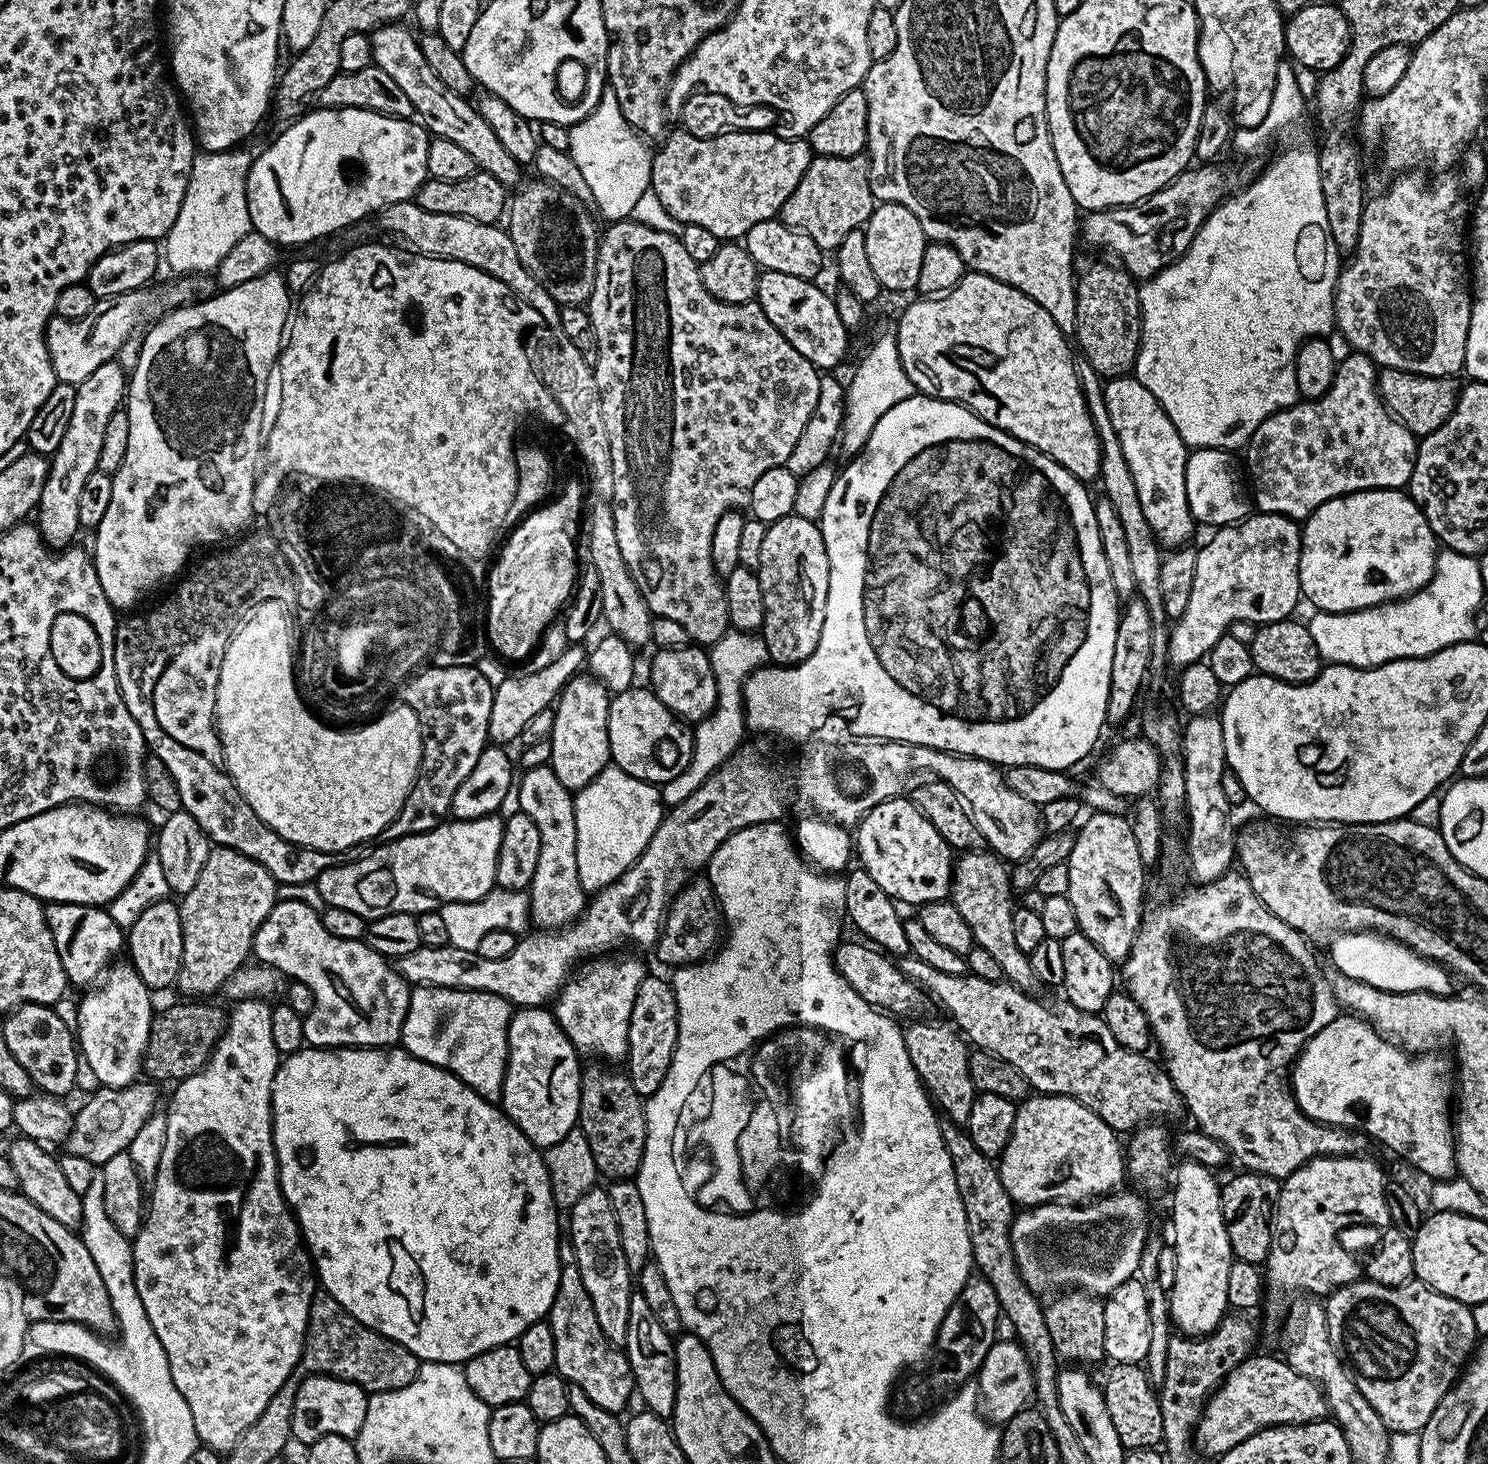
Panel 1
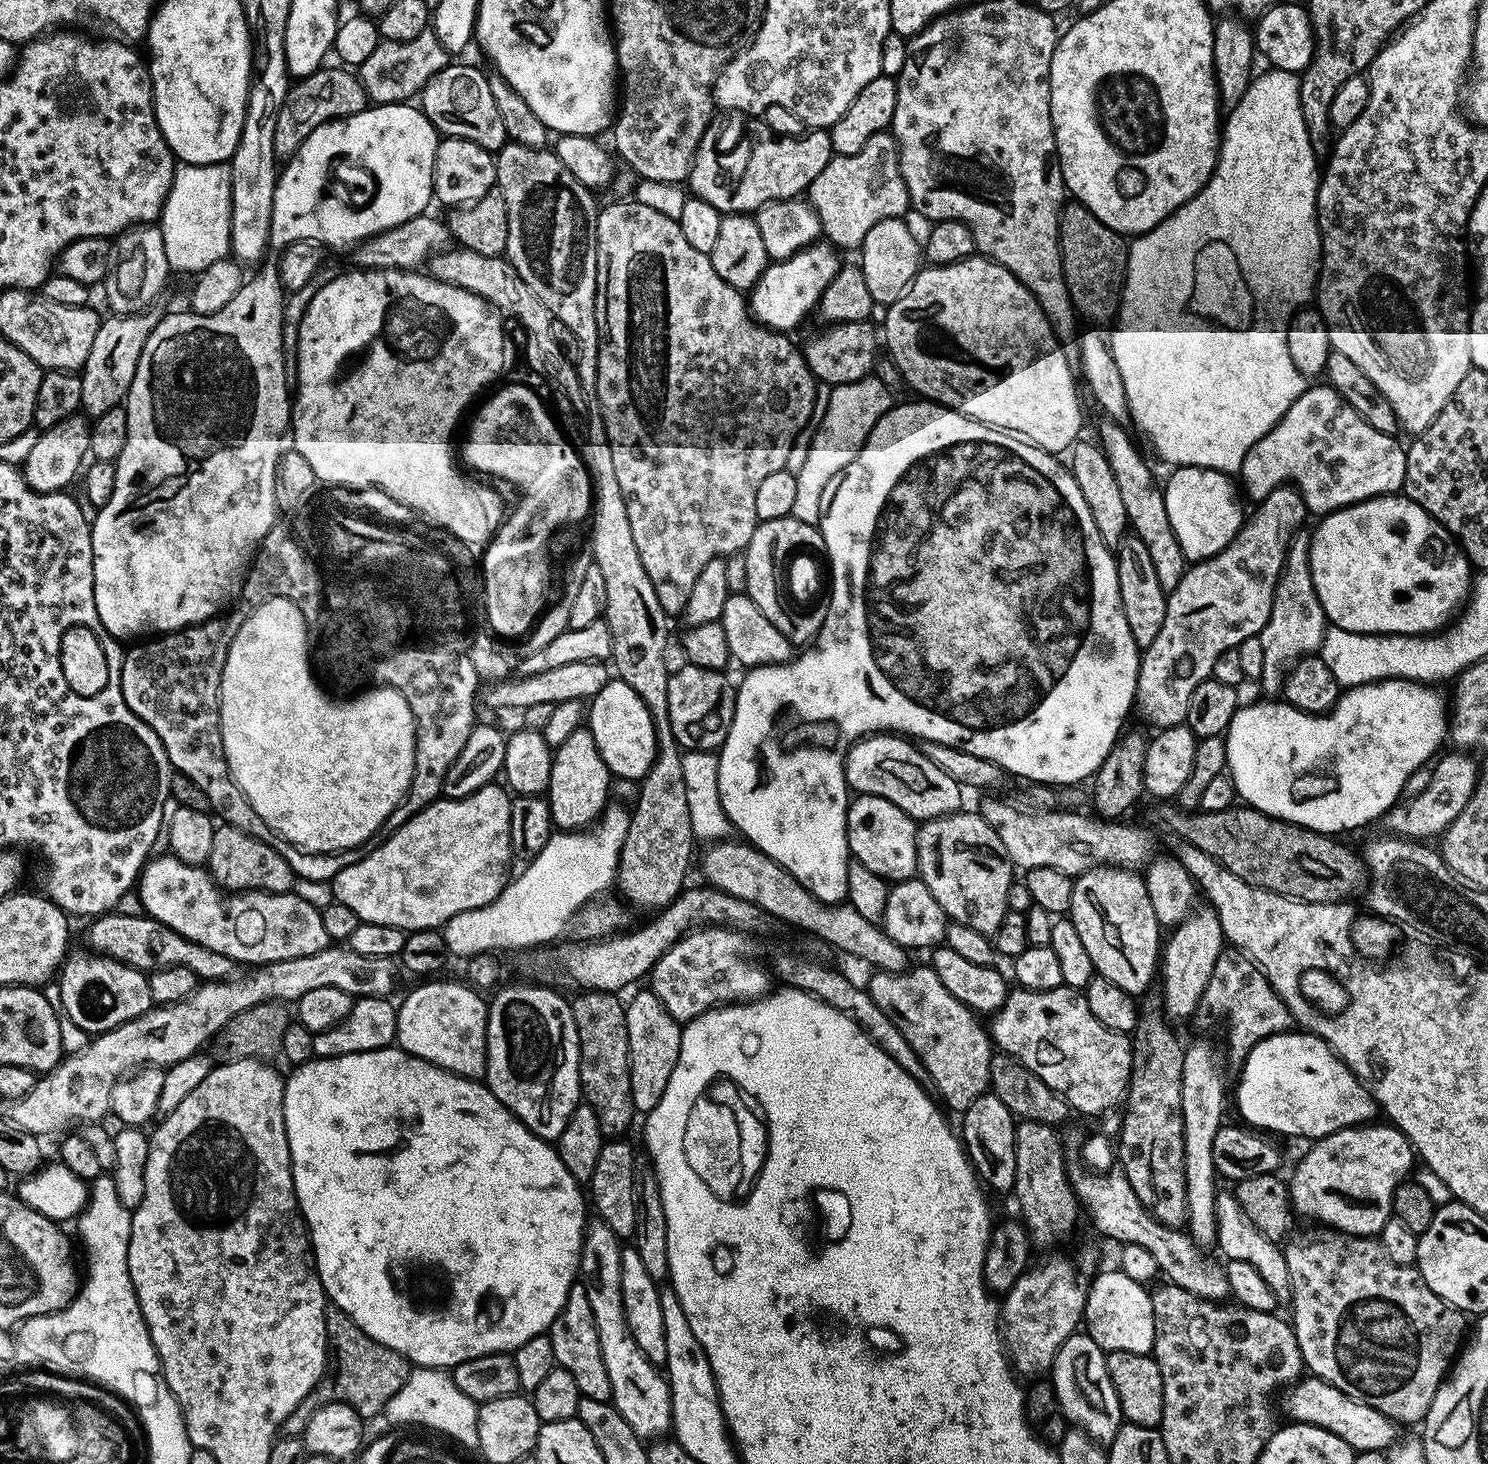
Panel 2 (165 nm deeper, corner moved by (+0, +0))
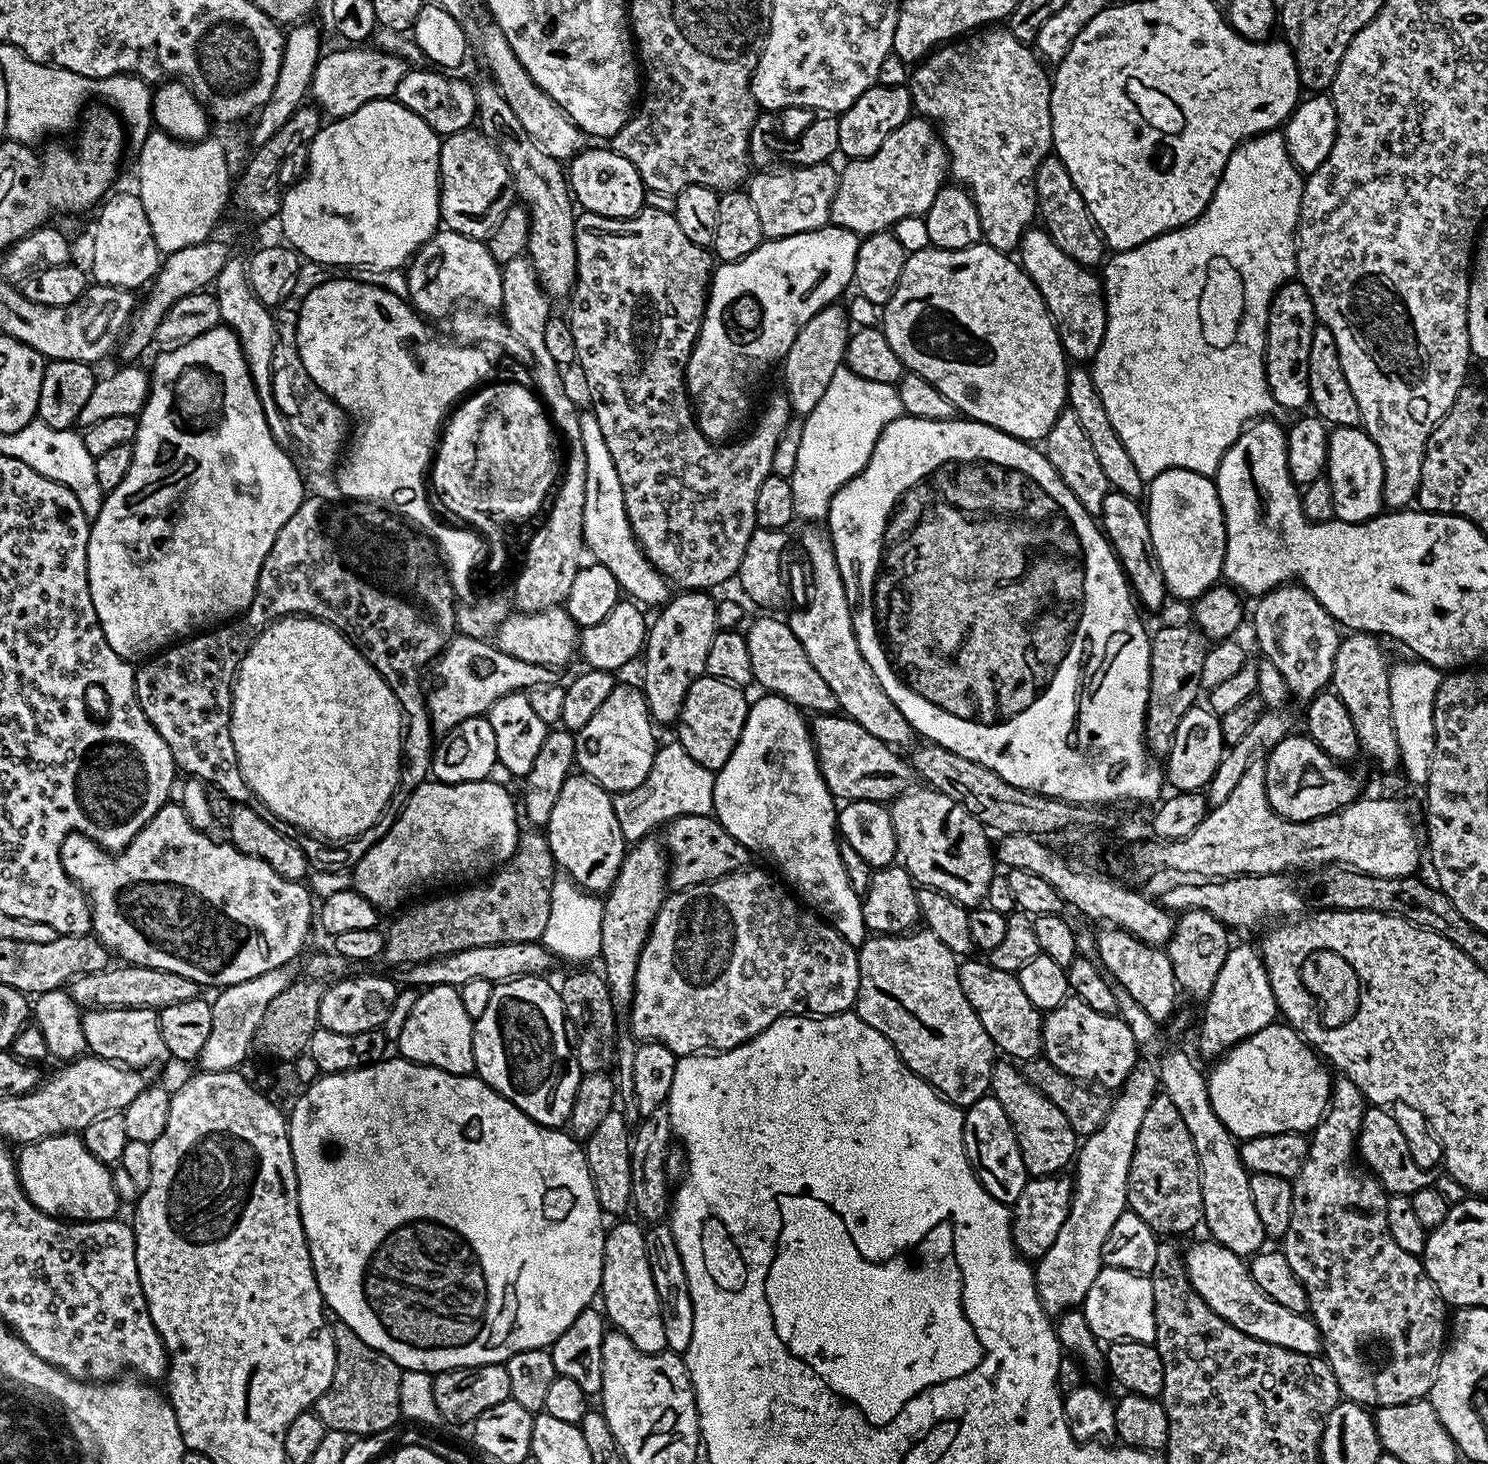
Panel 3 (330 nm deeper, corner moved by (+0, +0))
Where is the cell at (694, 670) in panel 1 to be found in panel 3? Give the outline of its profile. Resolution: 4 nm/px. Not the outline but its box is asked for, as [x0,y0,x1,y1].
[674,674,750,770]

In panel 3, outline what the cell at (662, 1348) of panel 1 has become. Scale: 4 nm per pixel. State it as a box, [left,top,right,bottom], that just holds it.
[599,1219,668,1352]

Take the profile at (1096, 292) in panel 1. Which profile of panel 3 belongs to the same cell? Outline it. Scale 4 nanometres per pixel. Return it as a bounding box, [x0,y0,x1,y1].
[1036,154,1105,269]

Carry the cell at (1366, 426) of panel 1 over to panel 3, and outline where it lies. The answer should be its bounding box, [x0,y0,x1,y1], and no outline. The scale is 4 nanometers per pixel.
[1326,427,1384,524]

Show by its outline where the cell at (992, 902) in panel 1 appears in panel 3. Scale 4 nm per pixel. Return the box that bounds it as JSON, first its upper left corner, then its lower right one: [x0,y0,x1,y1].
[890,787,998,906]

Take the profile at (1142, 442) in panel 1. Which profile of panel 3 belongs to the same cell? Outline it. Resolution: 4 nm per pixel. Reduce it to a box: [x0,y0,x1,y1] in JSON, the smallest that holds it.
[1018,226,1108,362]

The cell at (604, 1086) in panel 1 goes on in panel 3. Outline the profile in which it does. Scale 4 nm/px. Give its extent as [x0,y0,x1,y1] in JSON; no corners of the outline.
[558,971,618,1073]

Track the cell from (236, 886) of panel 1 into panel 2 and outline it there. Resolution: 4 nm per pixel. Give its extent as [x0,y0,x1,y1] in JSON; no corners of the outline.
[206,822,298,892]

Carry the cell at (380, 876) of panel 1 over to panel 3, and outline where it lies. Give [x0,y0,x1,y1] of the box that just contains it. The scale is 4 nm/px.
[351,778,522,910]

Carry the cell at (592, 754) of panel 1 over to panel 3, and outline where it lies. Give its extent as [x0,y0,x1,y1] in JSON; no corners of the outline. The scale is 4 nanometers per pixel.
[546,774,626,892]

